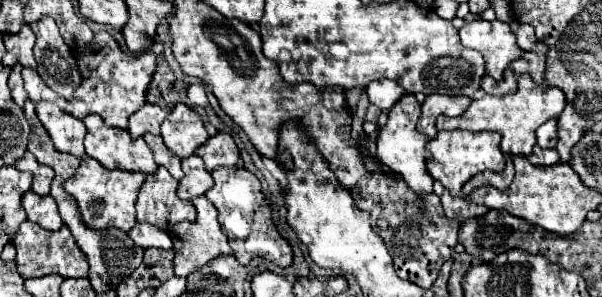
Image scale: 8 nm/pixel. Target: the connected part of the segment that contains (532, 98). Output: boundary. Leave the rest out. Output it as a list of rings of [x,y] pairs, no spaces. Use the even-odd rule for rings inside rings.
[[[520,75],[518,77],[518,91],[504,97],[492,97],[484,95],[480,99],[474,99],[470,107],[460,117],[438,117],[436,129],[468,129],[468,131],[496,131],[502,135],[502,151],[514,153],[514,155],[530,155],[532,147],[536,145],[536,129],[546,123],[548,119],[554,119],[562,113],[566,105],[566,97],[558,87],[536,87],[532,77]]]

